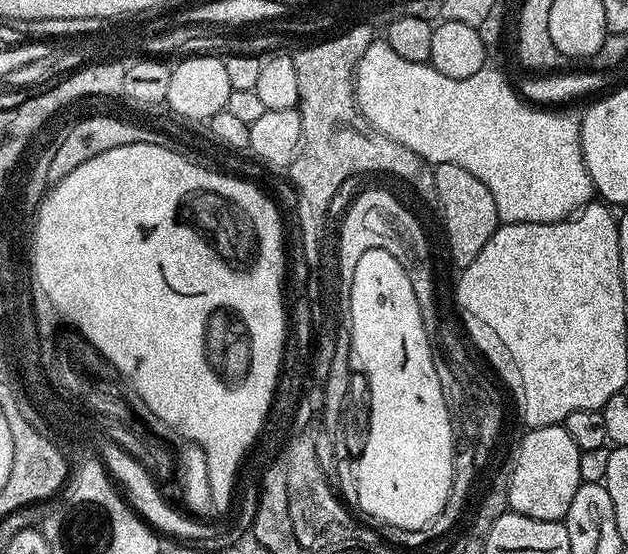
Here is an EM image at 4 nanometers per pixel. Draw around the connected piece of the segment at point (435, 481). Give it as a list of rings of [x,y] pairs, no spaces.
[[[365,251],[353,272],[350,352],[356,362],[359,360],[367,376],[367,389],[371,392],[367,442],[355,469],[355,501],[361,512],[376,517],[383,525],[426,530],[441,515],[453,487],[453,448],[450,446],[453,436],[447,428],[449,411],[434,367],[434,355],[421,319],[417,295],[413,295],[413,283],[389,251]]]

